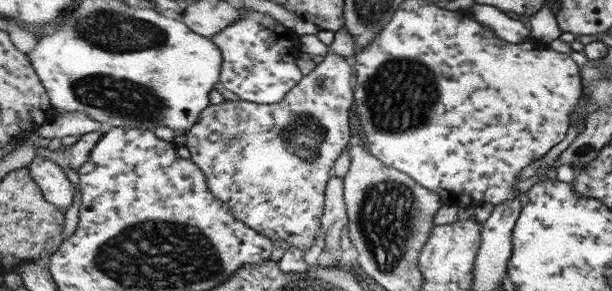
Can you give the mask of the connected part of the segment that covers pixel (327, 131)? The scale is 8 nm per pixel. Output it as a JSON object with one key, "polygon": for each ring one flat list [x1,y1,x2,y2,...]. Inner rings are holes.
{"polygon":[[328,52,310,74,289,90,284,100,269,105,224,100,205,108,197,124,185,132,184,147,190,151,190,159,204,172,210,192,228,206,238,222,273,238,276,244,279,238,284,239,305,252,315,244,325,213,325,189,334,176,330,170,352,138,348,122,351,122,350,108,355,102,350,86,350,65,350,58]]}

